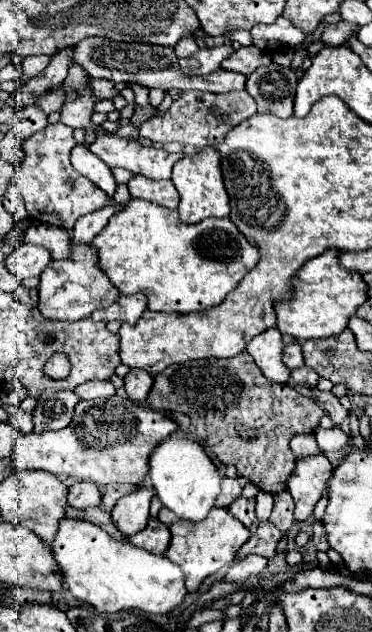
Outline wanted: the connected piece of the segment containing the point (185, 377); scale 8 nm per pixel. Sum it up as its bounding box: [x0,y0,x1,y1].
[148,351,322,493]

